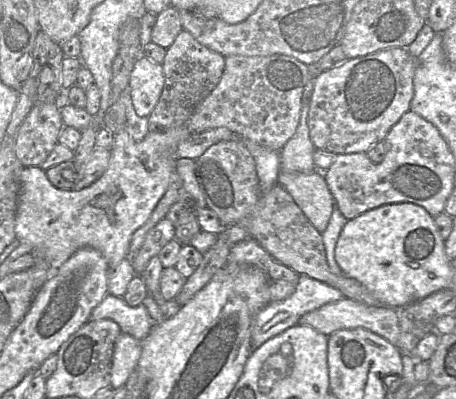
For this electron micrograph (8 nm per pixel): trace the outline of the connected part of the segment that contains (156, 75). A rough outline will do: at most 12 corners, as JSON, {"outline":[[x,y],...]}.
{"outline":[[141,54],[128,88],[138,116],[149,117],[164,83],[162,64]]}

